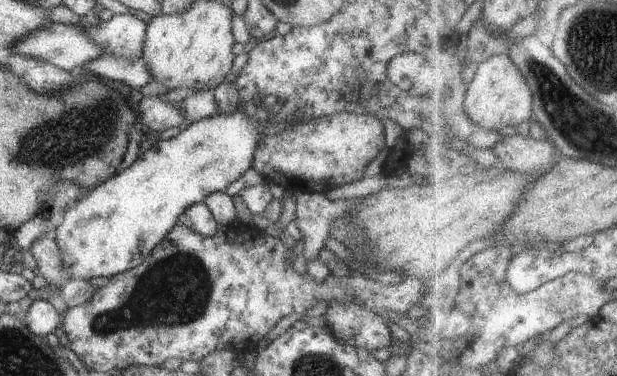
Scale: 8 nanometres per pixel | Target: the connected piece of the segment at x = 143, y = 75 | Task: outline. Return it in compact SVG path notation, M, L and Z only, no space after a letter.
M104 54L104 56L84 64L82 69L94 76L118 81L135 89L140 89L152 81L152 74L148 72L148 66L144 64L143 58L132 62L126 58L116 58L116 56Z

